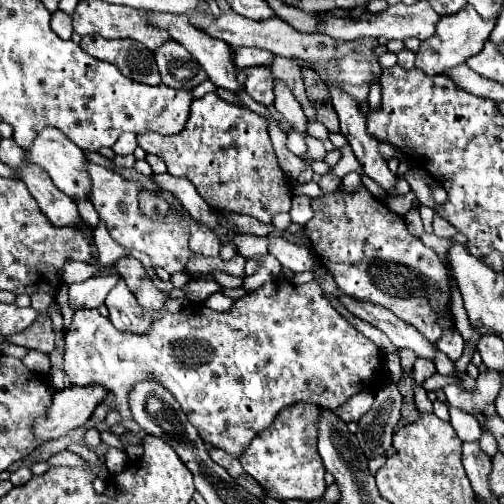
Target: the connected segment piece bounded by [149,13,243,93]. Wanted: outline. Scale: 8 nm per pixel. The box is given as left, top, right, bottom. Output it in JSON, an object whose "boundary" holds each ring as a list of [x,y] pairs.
{"boundary":[[[151,13],[149,21],[151,21],[153,25],[157,25],[157,27],[167,29],[169,35],[171,35],[177,43],[181,43],[181,45],[199,61],[199,65],[207,71],[209,79],[211,79],[217,87],[225,87],[225,89],[229,89],[229,91],[233,91],[233,93],[239,93],[239,91],[243,89],[243,85],[237,81],[237,67],[233,65],[233,59],[231,59],[231,47],[229,47],[225,41],[215,39],[215,37],[209,37],[209,35],[203,33],[201,29],[193,27],[193,25],[187,21],[185,15]]]}

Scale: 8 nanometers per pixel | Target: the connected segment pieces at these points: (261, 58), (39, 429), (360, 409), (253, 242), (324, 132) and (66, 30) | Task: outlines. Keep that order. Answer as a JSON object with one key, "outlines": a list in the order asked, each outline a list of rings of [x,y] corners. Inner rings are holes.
{"outlines":[[[[237,47],[235,49],[235,63],[239,69],[265,65],[265,61],[273,61],[273,57],[275,55],[271,51],[263,51],[263,49],[255,49],[255,47]]],[[[67,387],[53,395],[53,403],[45,417],[35,419],[31,431],[35,441],[47,443],[59,439],[67,431],[85,425],[95,407],[105,399],[105,387]]],[[[361,391],[361,393],[353,395],[345,405],[337,407],[335,413],[337,413],[343,421],[347,421],[347,423],[351,423],[351,421],[359,421],[359,419],[371,409],[373,401],[375,401],[375,395],[373,395],[373,393],[369,393],[369,391]]],[[[237,234],[233,240],[239,254],[244,258],[252,258],[253,255],[268,253],[268,237],[258,237],[251,234]]],[[[318,121],[309,122],[307,125],[307,133],[319,140],[324,141],[328,138],[329,131],[328,129]]],[[[57,11],[51,15],[51,27],[65,41],[71,39],[71,35],[73,35],[73,19],[71,19],[71,15],[67,15],[63,11]]]]}

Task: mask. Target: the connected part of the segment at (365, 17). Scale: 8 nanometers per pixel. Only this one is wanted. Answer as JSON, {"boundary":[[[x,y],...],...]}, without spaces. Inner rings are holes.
{"boundary":[[[417,1],[415,5],[389,5],[385,11],[381,13],[363,13],[357,19],[351,17],[333,17],[329,13],[323,15],[325,17],[325,29],[321,29],[321,33],[333,37],[333,39],[343,39],[343,41],[353,41],[359,37],[377,37],[377,39],[407,39],[407,37],[417,37],[419,41],[429,39],[435,33],[435,25],[439,21],[439,15],[433,11],[433,7],[429,5],[429,1]]]}

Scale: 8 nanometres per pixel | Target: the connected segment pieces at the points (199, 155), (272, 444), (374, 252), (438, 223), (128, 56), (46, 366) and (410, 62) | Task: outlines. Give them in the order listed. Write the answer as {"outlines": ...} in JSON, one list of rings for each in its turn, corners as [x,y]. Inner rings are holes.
{"outlines":[[[[207,93],[205,97],[191,103],[191,113],[185,123],[185,129],[177,135],[161,135],[155,131],[147,131],[137,135],[137,145],[145,149],[145,153],[153,153],[167,163],[167,171],[177,177],[187,177],[199,191],[199,195],[217,211],[243,213],[251,215],[263,223],[271,223],[271,217],[279,211],[291,209],[291,183],[281,171],[277,157],[273,153],[267,121],[243,107],[231,105],[219,99],[215,93]]],[[[295,403],[283,409],[273,427],[259,433],[251,445],[241,455],[243,469],[259,481],[265,495],[287,501],[315,501],[319,499],[327,485],[325,485],[325,465],[317,453],[317,405],[313,403]]],[[[359,187],[355,193],[345,193],[337,189],[335,193],[327,193],[321,199],[313,199],[315,215],[305,225],[311,247],[319,255],[319,261],[329,267],[329,273],[333,275],[337,287],[357,299],[357,301],[369,301],[375,305],[381,305],[395,313],[399,319],[415,325],[429,337],[429,341],[437,343],[443,333],[451,331],[455,327],[453,315],[451,315],[451,277],[445,263],[437,257],[437,253],[421,243],[419,237],[411,235],[407,231],[405,219],[397,213],[393,213],[383,201],[375,199],[365,187]]],[[[438,214],[433,218],[432,227],[433,233],[441,238],[450,238],[457,233],[457,230]]],[[[83,37],[81,49],[95,59],[117,65],[119,71],[133,81],[145,85],[161,85],[161,75],[157,71],[153,53],[133,39],[107,41],[101,37]]],[[[33,349],[28,350],[22,361],[34,374],[47,374],[51,368],[48,355]]],[[[401,49],[399,53],[397,53],[397,59],[399,59],[399,65],[401,67],[405,67],[405,69],[413,69],[415,67],[415,51],[411,51],[411,49]]]]}

